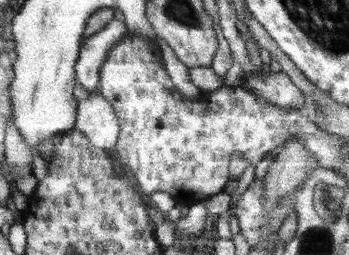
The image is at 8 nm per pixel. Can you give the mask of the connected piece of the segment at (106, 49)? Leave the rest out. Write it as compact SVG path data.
M113 19L103 30L85 38L76 71L78 82L88 94L99 90L102 68L109 58L111 49L128 33L127 25L122 20Z

